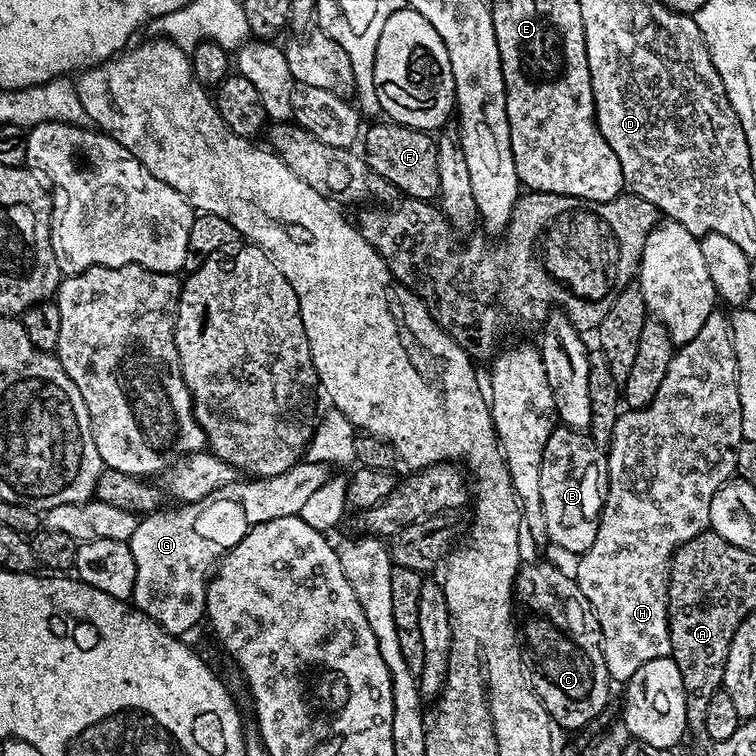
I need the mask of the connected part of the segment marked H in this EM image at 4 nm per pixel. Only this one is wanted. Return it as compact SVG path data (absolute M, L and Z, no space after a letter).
M714 310L709 318L706 318L705 325L690 342L679 345L675 349L670 366L666 370L666 378L662 378L662 386L658 386L658 394L645 406L645 408L633 408L621 411L618 422L614 426L614 438L612 445L606 450L608 458L608 493L604 499L604 509L600 515L600 525L598 534L594 542L579 557L574 571L576 584L586 594L586 598L592 604L594 614L598 618L600 627L600 645L606 658L606 670L609 681L627 682L646 662L654 658L672 655L672 643L670 642L670 630L668 629L668 570L672 563L672 556L681 544L700 535L709 527L710 502L714 494L729 480L736 476L736 451L742 434L742 402L738 398L738 370L736 369L736 355L734 354L734 342L732 341L732 327L725 313Z

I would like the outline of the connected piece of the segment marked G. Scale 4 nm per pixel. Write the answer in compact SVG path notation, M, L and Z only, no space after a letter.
M302 460L290 470L283 471L282 474L250 478L245 480L246 482L237 480L219 487L206 498L188 504L181 503L178 509L168 506L156 512L147 513L137 521L134 534L128 541L135 562L135 582L131 599L133 607L158 622L166 632L172 635L186 635L185 633L200 620L203 621L207 613L208 582L225 553L231 551L252 526L264 524L274 518L299 515L303 503L319 487L324 486L333 474L333 467L328 463L308 463Z

